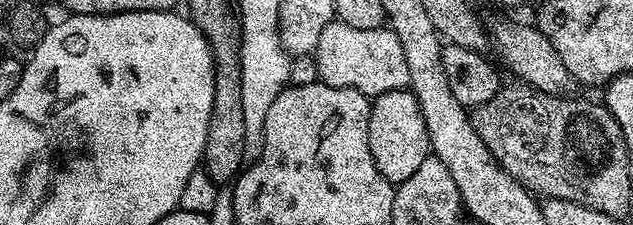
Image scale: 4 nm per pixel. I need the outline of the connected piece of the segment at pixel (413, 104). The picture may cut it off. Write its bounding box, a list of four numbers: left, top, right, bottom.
[368,88,431,184]

